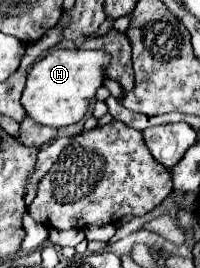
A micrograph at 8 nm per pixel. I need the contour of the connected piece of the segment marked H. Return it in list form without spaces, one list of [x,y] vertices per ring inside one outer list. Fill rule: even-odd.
[[[51,49],[45,57],[35,61],[27,75],[27,83],[21,95],[21,105],[25,113],[39,125],[67,127],[81,121],[87,113],[89,101],[95,91],[103,85],[103,63],[109,55],[103,51],[81,51],[81,49]]]

